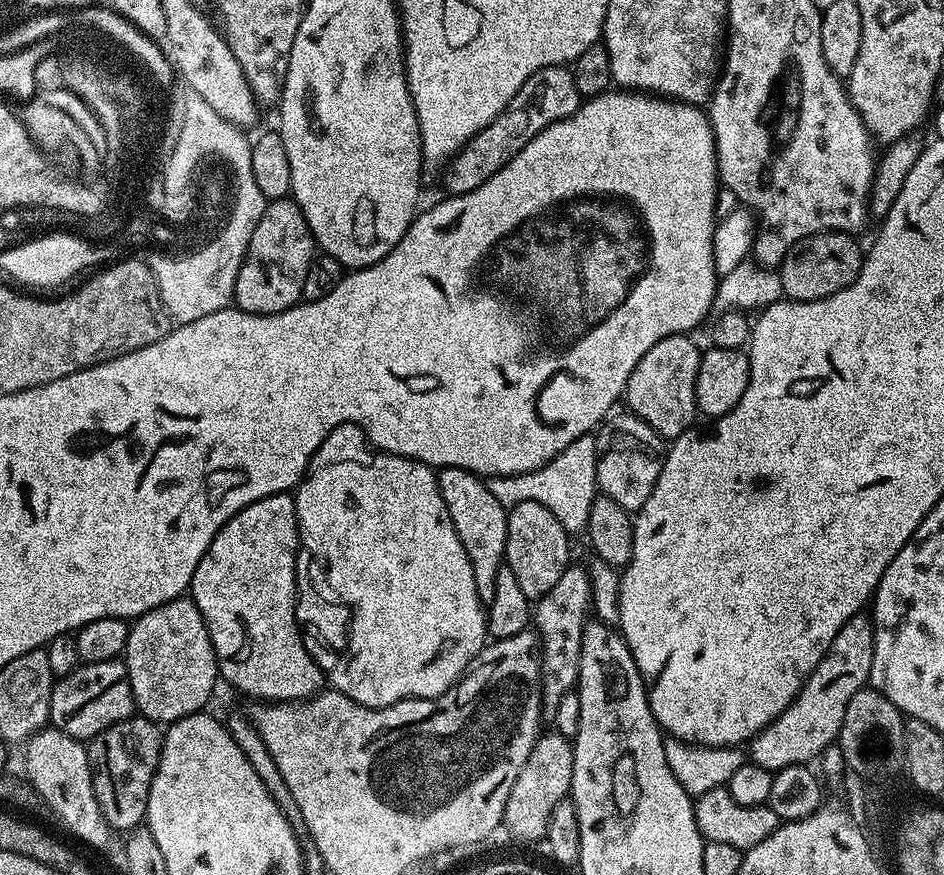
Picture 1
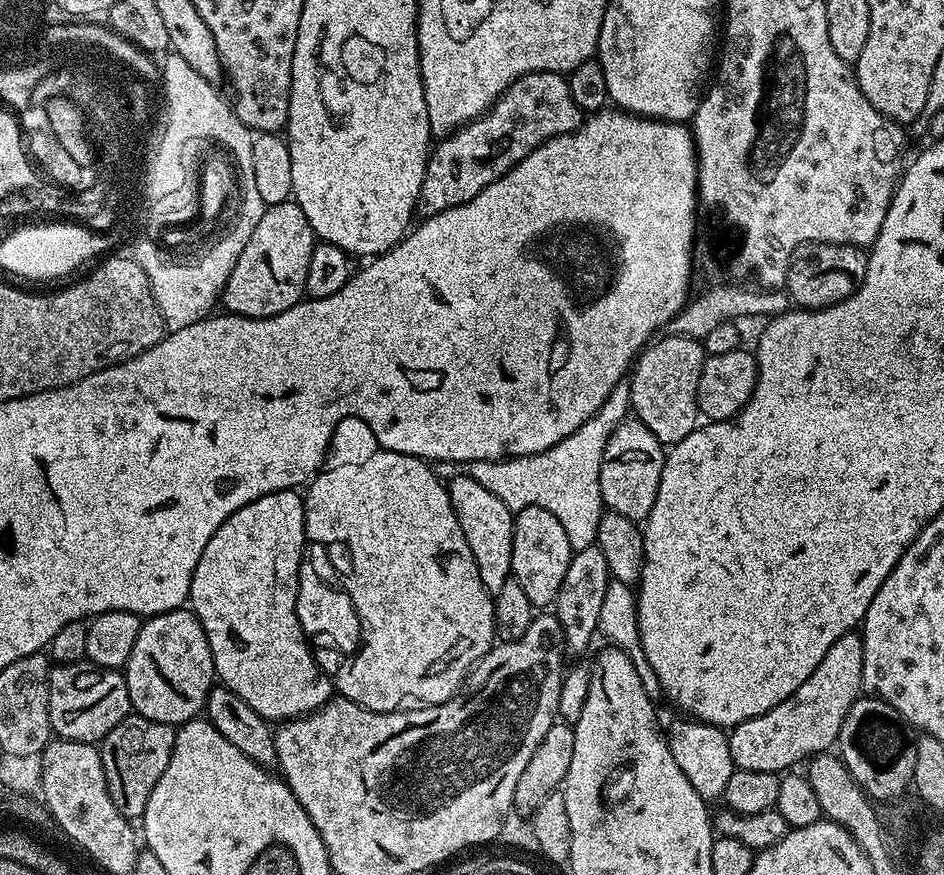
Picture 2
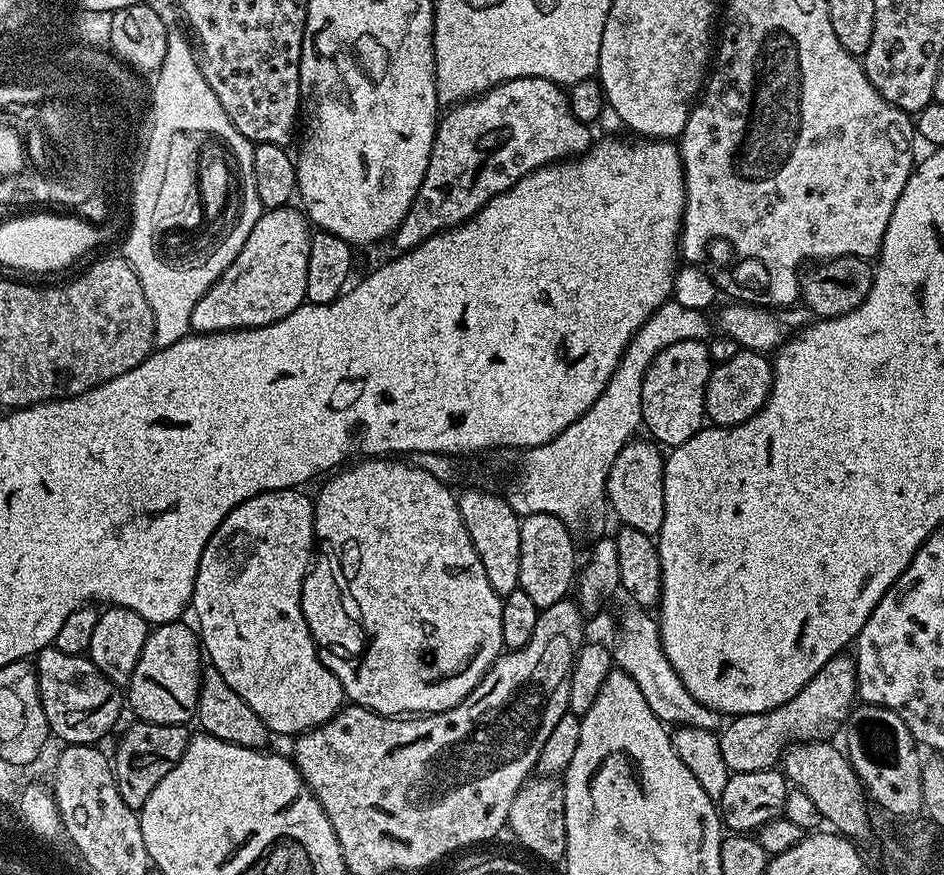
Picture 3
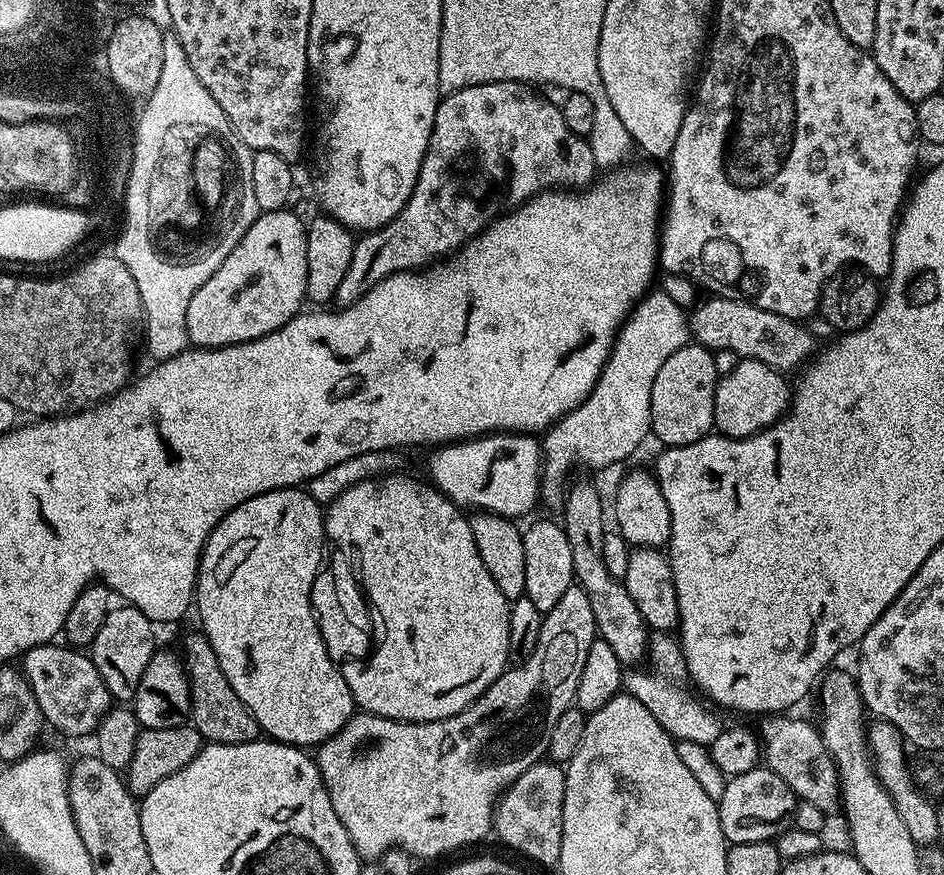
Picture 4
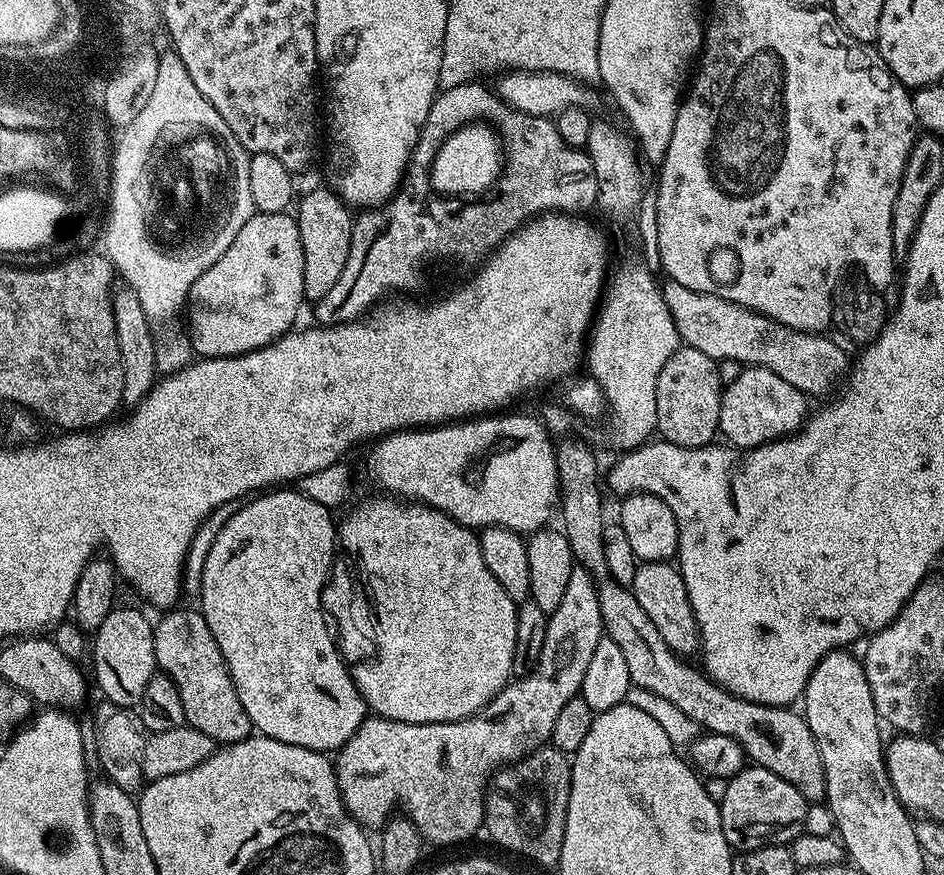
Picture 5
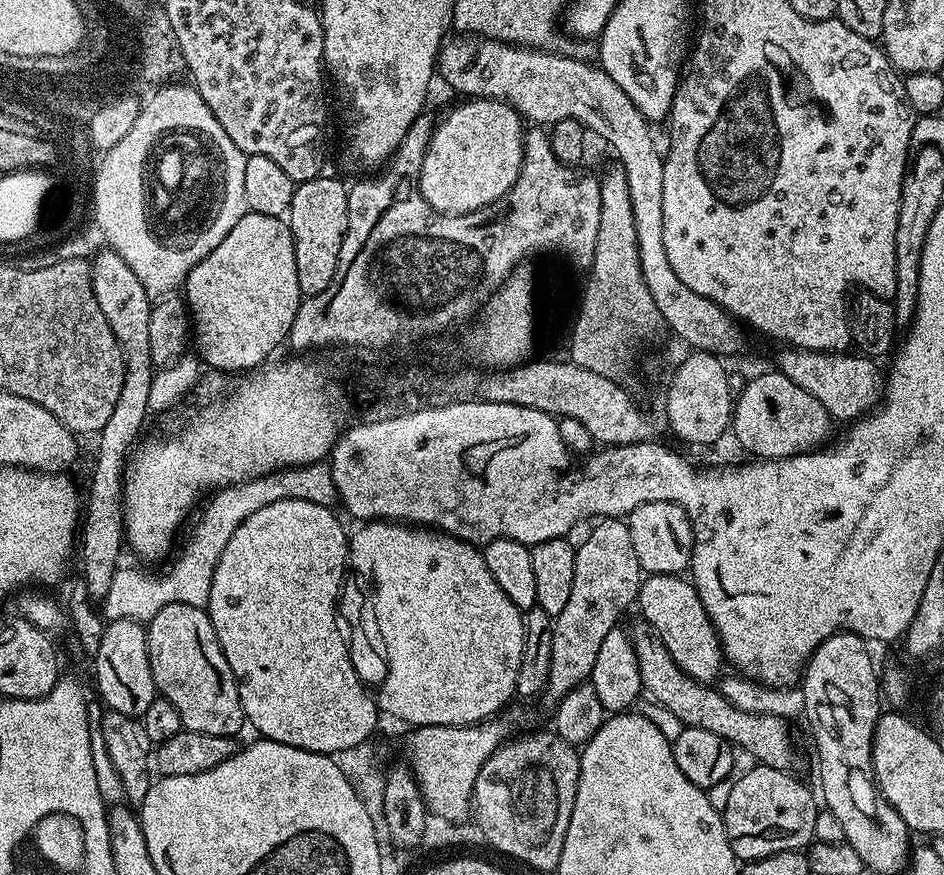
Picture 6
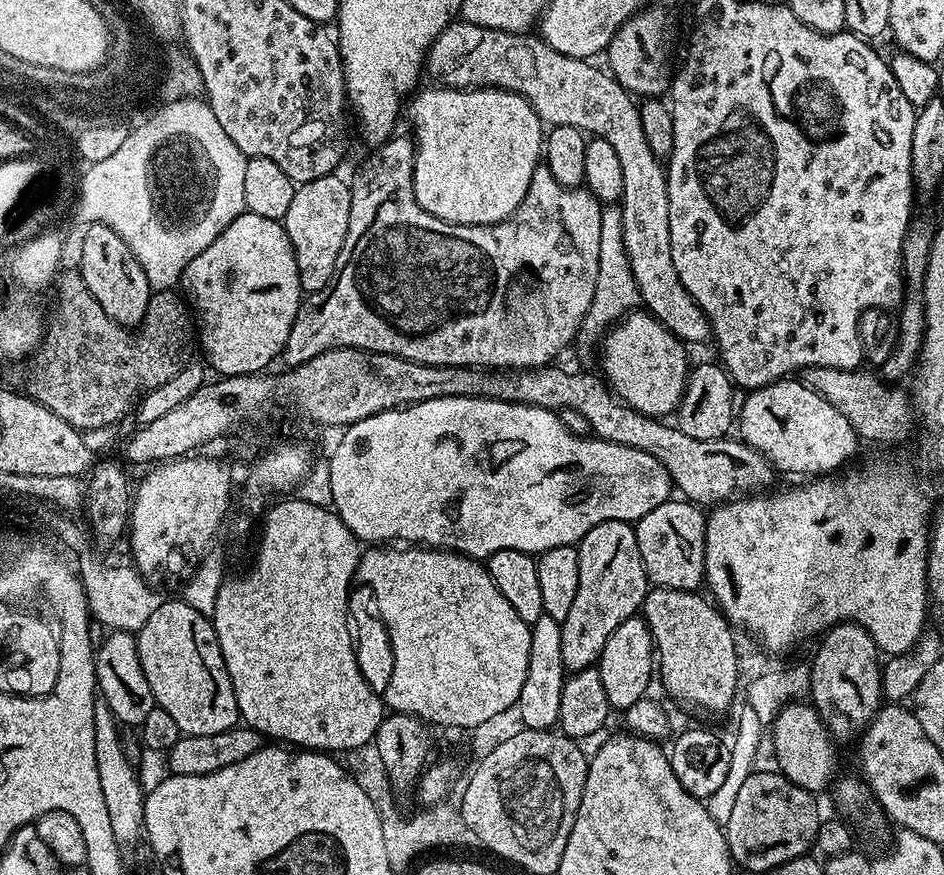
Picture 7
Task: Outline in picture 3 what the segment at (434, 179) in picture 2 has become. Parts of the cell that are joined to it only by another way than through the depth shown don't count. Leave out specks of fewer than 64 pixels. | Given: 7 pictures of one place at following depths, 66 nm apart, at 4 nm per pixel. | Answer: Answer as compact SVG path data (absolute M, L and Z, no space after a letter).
M519 76L504 84L494 84L489 92L484 92L467 102L449 107L448 112L439 117L436 137L430 150L426 174L422 186L418 186L414 202L402 218L394 233L397 249L417 248L424 240L431 240L434 234L455 228L458 224L472 219L490 198L502 194L517 180L528 176L534 170L555 165L561 160L579 157L589 151L594 142L589 125L578 122L568 105L565 89L557 81L533 76Z

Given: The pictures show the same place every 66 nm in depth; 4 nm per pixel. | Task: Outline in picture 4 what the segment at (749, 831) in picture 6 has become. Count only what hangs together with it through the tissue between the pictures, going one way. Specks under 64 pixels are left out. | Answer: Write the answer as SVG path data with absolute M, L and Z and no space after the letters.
M757 766L738 774L727 781L719 800L720 825L725 841L729 845L742 842L772 842L777 836L793 827L796 818L797 799L795 794L767 766Z

